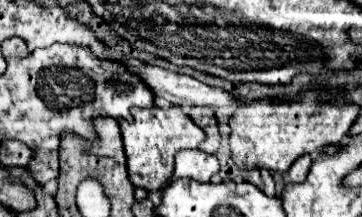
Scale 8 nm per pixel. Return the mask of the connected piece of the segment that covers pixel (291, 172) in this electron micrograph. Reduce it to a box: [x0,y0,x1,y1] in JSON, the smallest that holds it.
[273,156,311,194]

